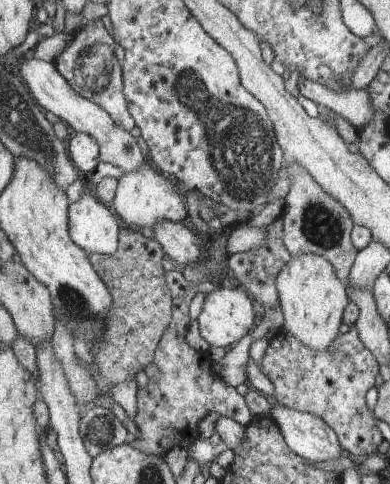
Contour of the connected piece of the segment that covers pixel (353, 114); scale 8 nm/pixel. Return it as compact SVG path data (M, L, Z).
M309 78L301 81L299 94L319 107L325 107L341 116L357 130L367 126L374 117L370 94L365 89L349 89L342 92L331 90Z

